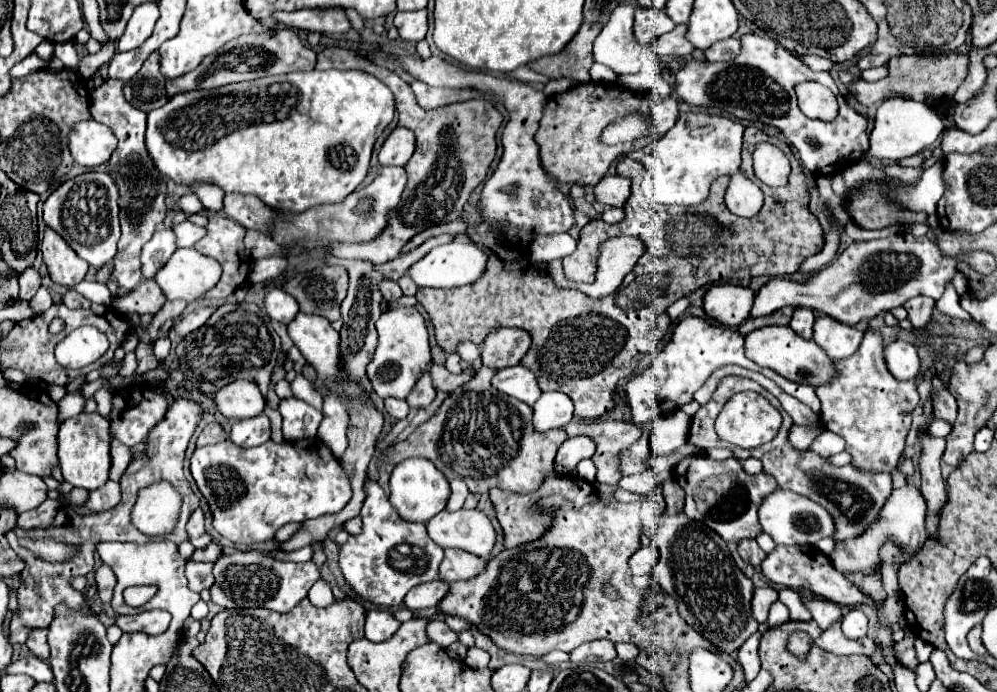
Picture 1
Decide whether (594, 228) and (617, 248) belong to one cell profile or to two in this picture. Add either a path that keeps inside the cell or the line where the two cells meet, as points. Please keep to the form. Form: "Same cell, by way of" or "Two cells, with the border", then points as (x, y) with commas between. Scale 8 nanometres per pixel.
Two cells, with the border (562, 258), (564, 274), (568, 281), (594, 283), (601, 245), (610, 238), (623, 236)

